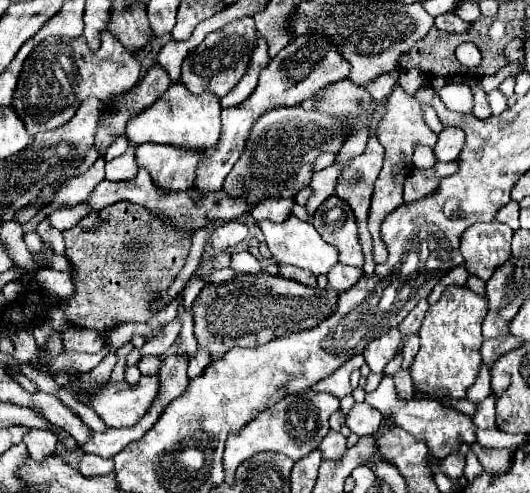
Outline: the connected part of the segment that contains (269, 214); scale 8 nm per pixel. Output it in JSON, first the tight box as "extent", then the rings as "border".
{"extent":[251,196,295,222],"border":[[[295,196],[291,198],[265,198],[251,210],[251,216],[259,220],[273,220],[273,222],[285,222],[291,216],[291,208],[295,204]]]}

